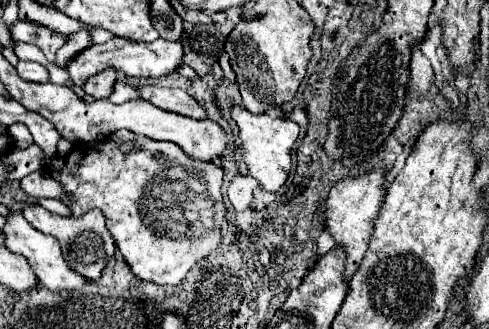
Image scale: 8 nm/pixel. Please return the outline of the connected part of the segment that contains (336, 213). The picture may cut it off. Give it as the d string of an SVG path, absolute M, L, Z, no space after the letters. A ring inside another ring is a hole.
M384 170L370 172L368 176L360 176L360 178L344 178L328 194L326 212L324 212L324 228L332 234L334 246L344 252L344 260L346 260L344 282L346 284L356 274L356 268L360 266L360 260L364 258L364 252L368 248L368 238L372 234L374 220L384 202L384 192L382 192L384 180L386 180Z

